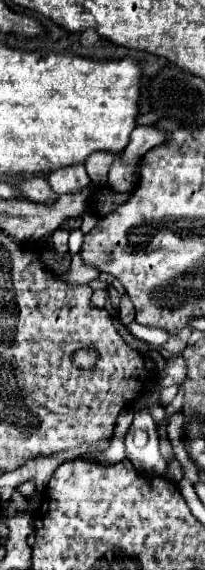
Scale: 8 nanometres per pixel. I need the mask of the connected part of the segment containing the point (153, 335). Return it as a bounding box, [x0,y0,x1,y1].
[128,327,170,347]

